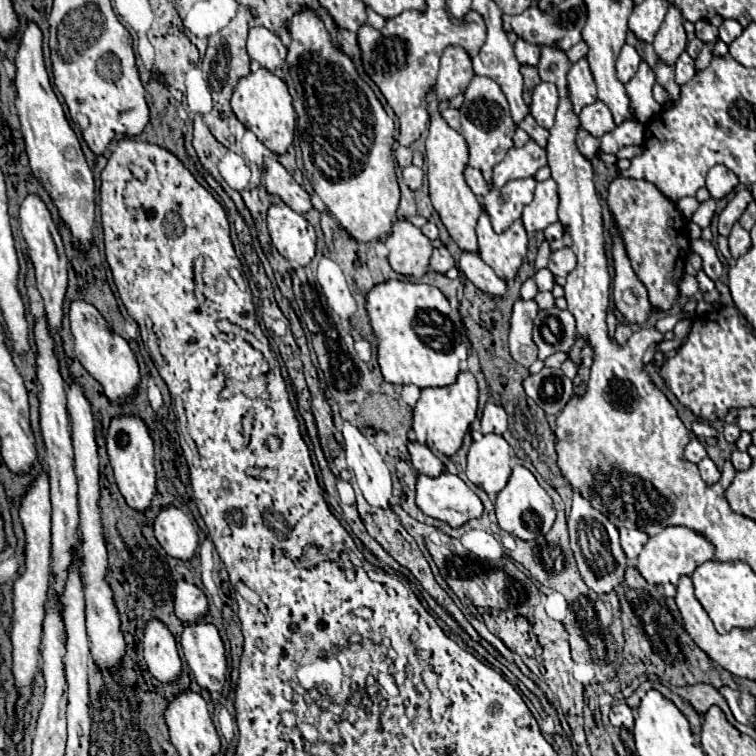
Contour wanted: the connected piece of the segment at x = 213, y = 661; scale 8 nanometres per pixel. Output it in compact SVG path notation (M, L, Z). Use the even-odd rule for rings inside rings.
M192 623L184 629L182 637L180 637L182 649L184 649L184 657L196 677L196 683L202 689L208 689L212 695L220 695L226 683L226 669L228 669L228 659L226 659L226 649L224 643L218 635L218 629L210 623Z

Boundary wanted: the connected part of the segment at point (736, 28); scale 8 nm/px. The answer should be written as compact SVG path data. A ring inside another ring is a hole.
M726 19L722 25L720 25L720 39L724 41L724 43L732 43L736 37L740 37L740 33L742 33L742 25L738 23L738 21L734 21L734 19Z

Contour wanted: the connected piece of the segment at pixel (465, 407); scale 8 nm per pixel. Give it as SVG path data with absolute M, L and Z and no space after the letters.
M460 373L454 385L448 387L432 387L422 389L422 395L414 407L414 421L412 429L416 435L416 441L422 445L428 445L430 451L434 451L440 457L452 457L462 447L462 439L476 419L478 411L478 385L472 373Z

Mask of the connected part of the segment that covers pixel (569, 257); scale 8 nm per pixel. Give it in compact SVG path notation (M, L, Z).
M562 247L562 249L558 249L558 251L552 251L548 269L550 269L554 275L566 277L574 267L576 267L576 259L574 259L574 253L572 253L570 247Z

